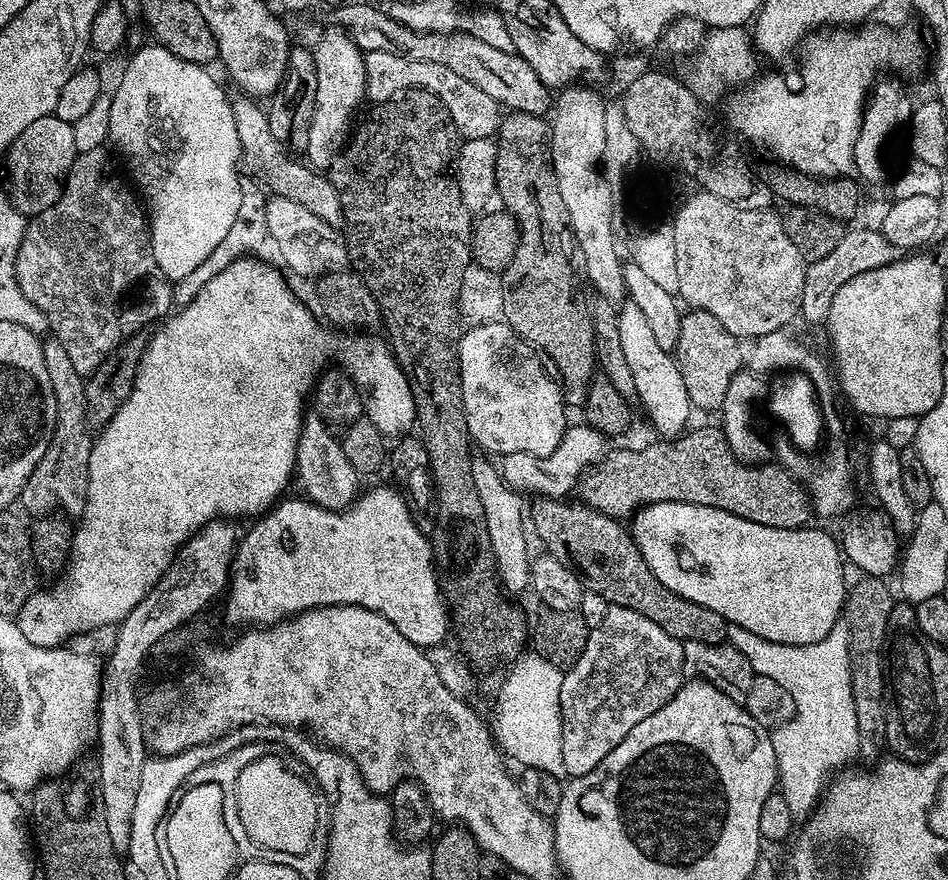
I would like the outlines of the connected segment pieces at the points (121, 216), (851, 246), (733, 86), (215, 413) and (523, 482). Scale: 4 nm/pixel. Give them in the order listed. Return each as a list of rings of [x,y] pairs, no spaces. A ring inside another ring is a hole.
[[[102,147],[77,155],[64,180],[58,202],[54,202],[50,210],[42,210],[42,214],[27,221],[16,259],[16,277],[22,294],[26,294],[38,310],[42,310],[55,339],[66,346],[66,354],[70,354],[74,370],[85,378],[98,370],[100,364],[129,336],[147,329],[151,320],[163,321],[174,308],[174,284],[166,278],[166,274],[162,274],[158,262],[154,262],[145,209],[137,193],[112,173],[108,152],[107,147]]]
[[[875,227],[849,229],[839,240],[838,245],[830,250],[825,258],[809,263],[805,267],[802,302],[800,303],[800,316],[808,324],[823,325],[828,318],[828,311],[834,300],[834,296],[848,281],[862,274],[866,270],[874,270],[892,263],[897,259],[898,250],[880,230]]]
[[[743,26],[720,27],[709,29],[707,36],[701,39],[694,59],[696,59],[690,72],[684,74],[682,79],[687,89],[705,106],[721,102],[725,99],[724,94],[730,90],[736,90],[747,85],[759,73],[757,53],[751,33]],[[758,70],[758,71],[757,71]],[[724,96],[724,97],[723,97]]]
[[[234,259],[202,287],[192,302],[183,305],[175,314],[169,315],[157,327],[161,328],[156,333],[151,333],[140,365],[137,367],[137,376],[134,378],[133,390],[128,400],[124,401],[118,412],[110,418],[107,425],[99,429],[98,435],[93,439],[88,467],[88,493],[84,510],[78,517],[80,525],[74,528],[70,536],[70,555],[62,572],[64,584],[54,585],[49,592],[43,590],[33,592],[32,597],[18,613],[20,628],[26,634],[26,638],[34,642],[34,646],[59,648],[79,632],[92,632],[95,628],[106,627],[107,624],[119,625],[120,621],[126,618],[126,614],[130,614],[130,610],[134,610],[134,606],[138,606],[138,602],[142,602],[142,598],[146,598],[146,594],[150,594],[153,586],[168,573],[168,568],[176,561],[181,545],[184,545],[202,526],[206,526],[217,517],[256,518],[277,503],[287,493],[284,491],[287,490],[288,483],[293,483],[294,480],[300,428],[304,425],[306,415],[304,399],[307,396],[309,399],[322,371],[320,360],[330,359],[335,352],[338,359],[344,360],[340,362],[345,374],[354,382],[354,386],[360,389],[360,396],[364,399],[364,416],[370,422],[374,422],[374,426],[378,426],[378,430],[385,438],[403,437],[411,429],[408,427],[416,424],[414,394],[410,390],[408,376],[391,351],[376,352],[376,340],[372,334],[344,334],[341,340],[331,336],[326,329],[320,328],[319,322],[312,317],[311,310],[288,289],[288,284],[278,269],[271,268],[264,260],[242,259]]]
[[[587,423],[569,427],[565,431],[558,450],[549,456],[531,456],[530,454],[510,454],[499,461],[500,475],[503,476],[505,484],[513,492],[521,494],[536,492],[540,498],[564,498],[568,491],[579,485],[583,475],[588,469],[596,464],[601,464],[604,457],[610,451],[609,437],[603,436],[598,430],[589,428]]]

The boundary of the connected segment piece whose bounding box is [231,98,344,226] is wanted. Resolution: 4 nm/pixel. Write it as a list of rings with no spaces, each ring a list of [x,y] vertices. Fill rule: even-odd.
[[[240,98],[231,101],[232,113],[234,114],[234,126],[238,129],[238,142],[240,143],[240,160],[242,168],[263,186],[272,196],[288,198],[299,205],[312,210],[326,223],[339,225],[344,220],[344,211],[340,208],[340,199],[336,188],[329,182],[327,175],[321,174],[317,169],[308,167],[307,163],[298,161],[293,153],[274,138],[270,130],[268,113],[263,107],[259,108],[257,101],[252,98]]]

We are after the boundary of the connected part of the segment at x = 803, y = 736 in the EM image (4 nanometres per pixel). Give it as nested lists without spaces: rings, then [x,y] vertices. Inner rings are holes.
[[[837,622],[830,630],[830,634],[826,634],[826,638],[806,646],[790,646],[766,642],[766,638],[758,638],[758,634],[750,634],[750,630],[742,630],[742,626],[729,624],[726,640],[746,657],[756,676],[774,678],[774,682],[778,682],[778,686],[785,688],[790,698],[794,698],[795,716],[788,723],[775,729],[771,733],[771,738],[776,755],[779,791],[786,798],[793,817],[808,818],[820,803],[833,773],[843,769],[845,767],[843,764],[847,760],[857,759],[860,751],[858,719],[855,714],[854,696],[851,693],[848,626],[844,622]]]

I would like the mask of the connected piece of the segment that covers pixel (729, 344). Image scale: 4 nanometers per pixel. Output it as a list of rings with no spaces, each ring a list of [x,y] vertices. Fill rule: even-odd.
[[[688,310],[681,318],[681,334],[674,351],[676,367],[686,382],[686,394],[693,409],[712,412],[723,409],[726,402],[726,390],[730,382],[742,371],[740,364],[741,341],[725,330],[714,318],[714,314]]]

